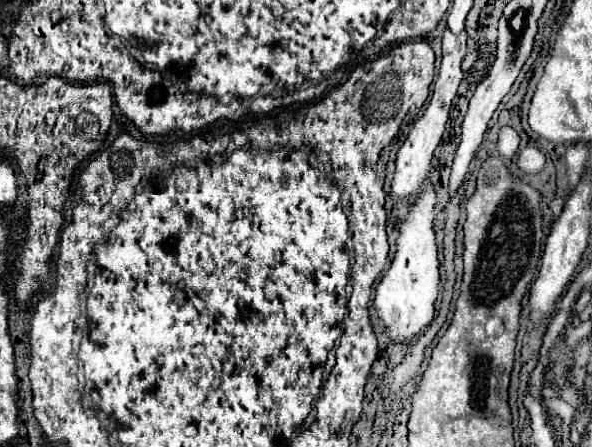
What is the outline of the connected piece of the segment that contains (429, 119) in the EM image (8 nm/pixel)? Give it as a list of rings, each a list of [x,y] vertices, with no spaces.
[[[449,31],[443,33],[443,61],[441,61],[441,67],[439,67],[439,79],[435,81],[435,87],[433,87],[433,97],[431,97],[431,103],[429,107],[423,111],[423,115],[415,121],[415,125],[411,127],[405,143],[399,147],[397,151],[397,167],[395,167],[395,175],[393,175],[393,181],[391,181],[391,191],[399,197],[399,199],[405,199],[405,201],[413,201],[415,195],[419,193],[423,181],[429,177],[429,171],[431,171],[431,157],[433,157],[433,151],[437,149],[439,145],[439,139],[443,135],[443,129],[445,129],[445,123],[449,119],[449,109],[451,109],[451,103],[457,95],[457,87],[463,79],[463,73],[461,73],[461,61],[465,57],[465,41],[467,41],[467,35],[465,31],[459,33],[459,35],[451,35]]]

